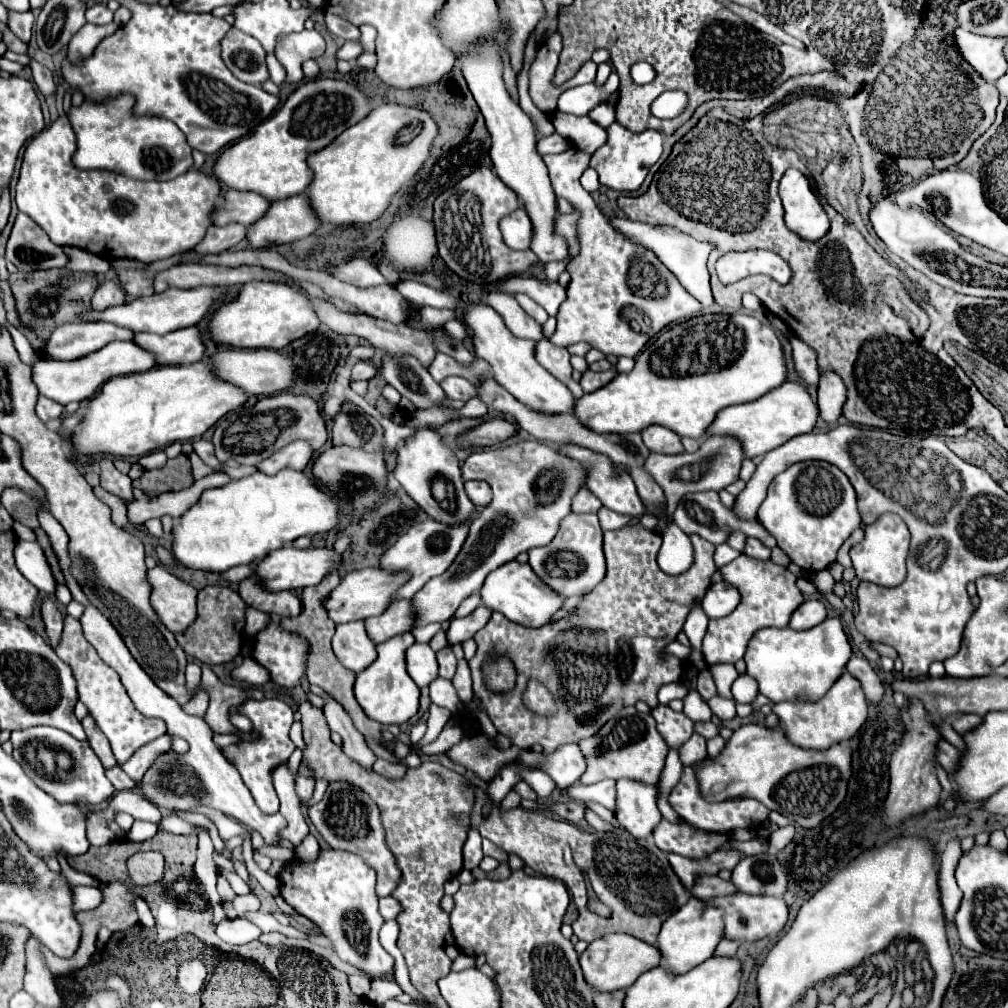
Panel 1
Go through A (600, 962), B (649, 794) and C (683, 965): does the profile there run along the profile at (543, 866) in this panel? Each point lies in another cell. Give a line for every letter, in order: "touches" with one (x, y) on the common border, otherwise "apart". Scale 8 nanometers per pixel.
A: touches (624, 933)
B: touches (637, 837)
C: touches (668, 918)

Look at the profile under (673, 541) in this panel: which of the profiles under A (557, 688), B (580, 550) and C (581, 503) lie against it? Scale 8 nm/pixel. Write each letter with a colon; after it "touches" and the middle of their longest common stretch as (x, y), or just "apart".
A: touches (679, 573)
B: apart
C: apart

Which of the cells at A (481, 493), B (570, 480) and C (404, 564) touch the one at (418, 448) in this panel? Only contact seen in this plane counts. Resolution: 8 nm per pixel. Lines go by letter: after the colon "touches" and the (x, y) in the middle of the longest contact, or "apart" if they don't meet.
A: touches (468, 496)
B: touches (460, 474)
C: touches (445, 523)

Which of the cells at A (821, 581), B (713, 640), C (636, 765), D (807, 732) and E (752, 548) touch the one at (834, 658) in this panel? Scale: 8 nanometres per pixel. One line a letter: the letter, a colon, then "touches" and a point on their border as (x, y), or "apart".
A: apart
B: touches (757, 631)
C: apart
D: touches (808, 700)
E: apart

